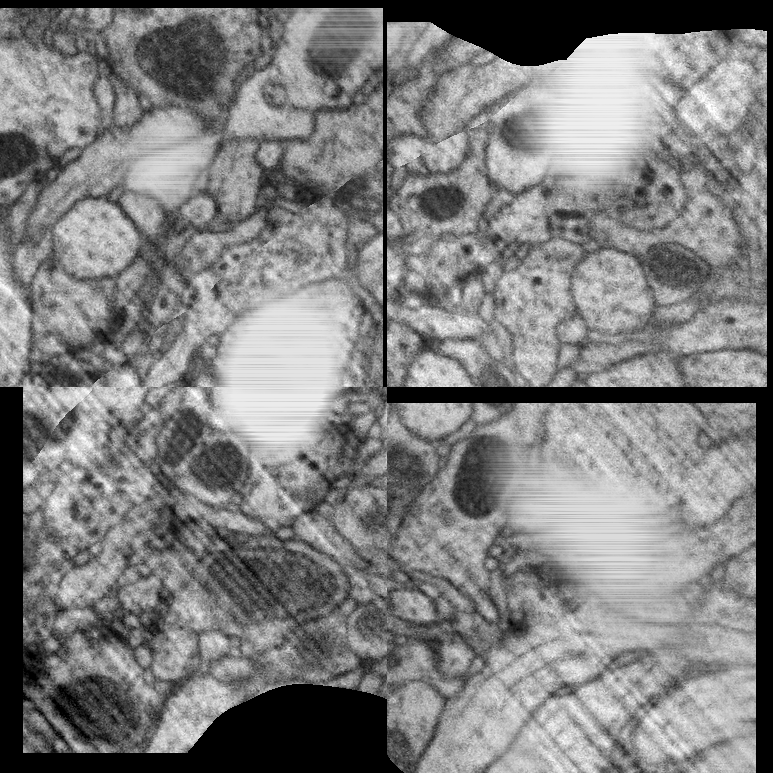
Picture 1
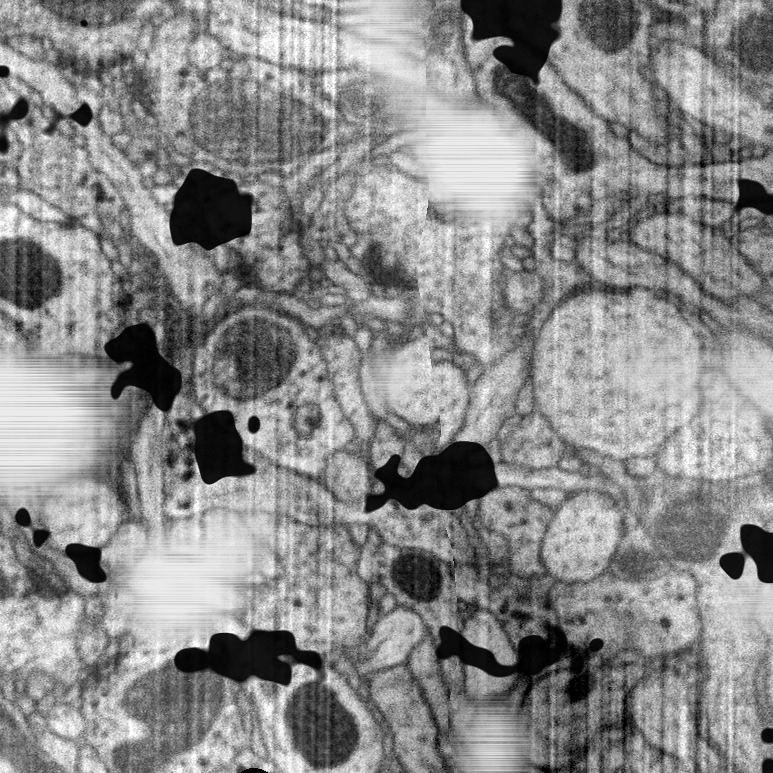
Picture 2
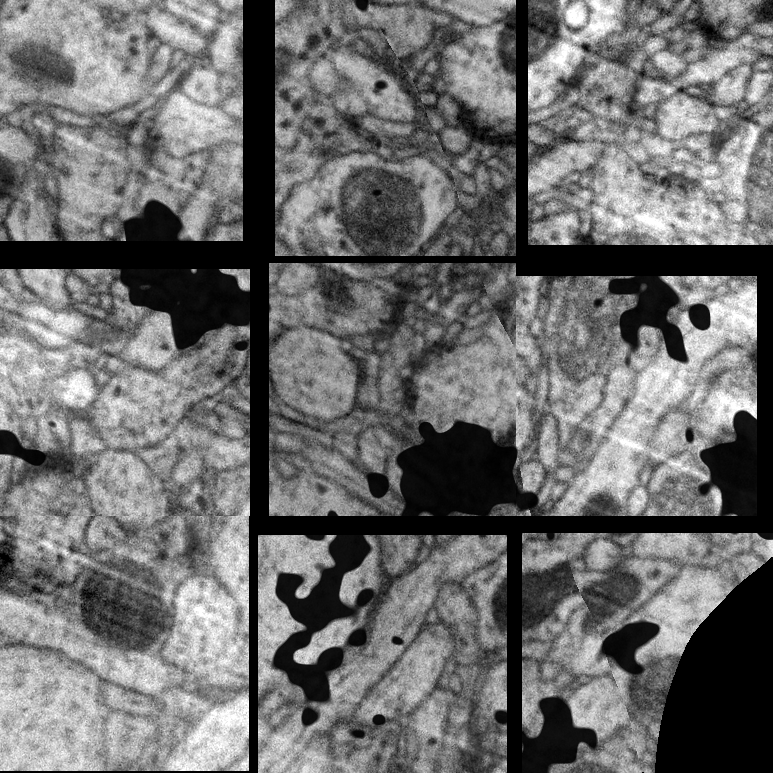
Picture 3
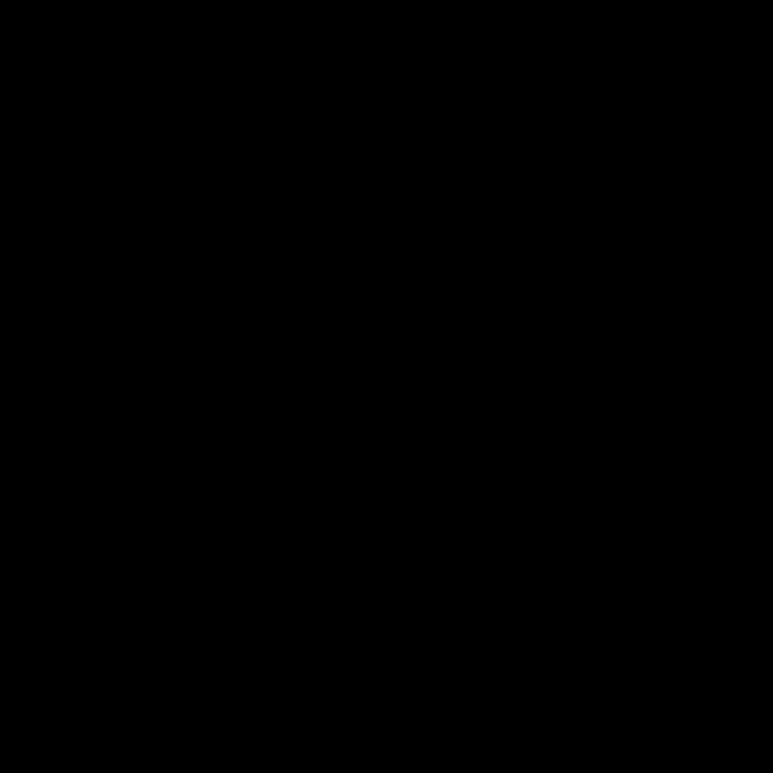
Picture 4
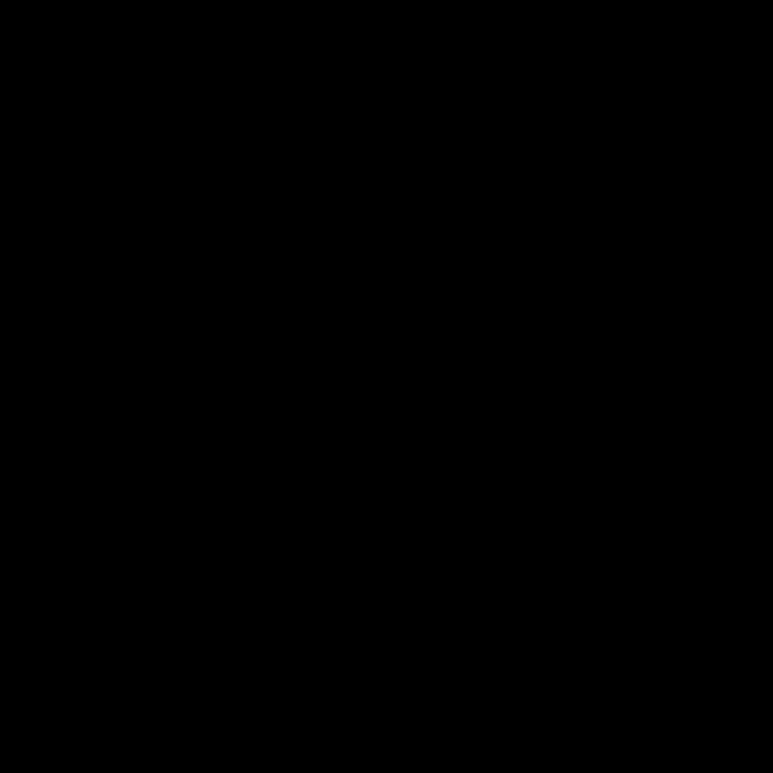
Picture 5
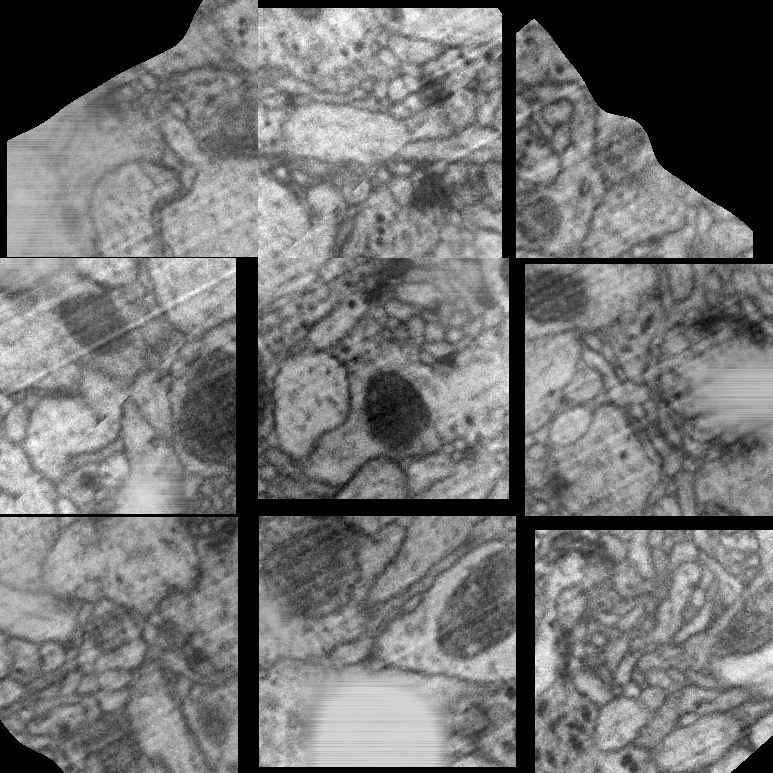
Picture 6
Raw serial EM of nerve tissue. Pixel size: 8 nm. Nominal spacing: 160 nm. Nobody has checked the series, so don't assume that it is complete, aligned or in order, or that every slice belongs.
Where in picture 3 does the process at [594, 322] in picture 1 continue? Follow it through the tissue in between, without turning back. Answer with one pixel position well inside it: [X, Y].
[128, 493]

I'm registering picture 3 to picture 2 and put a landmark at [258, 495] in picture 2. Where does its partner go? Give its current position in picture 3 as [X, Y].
[215, 169]

